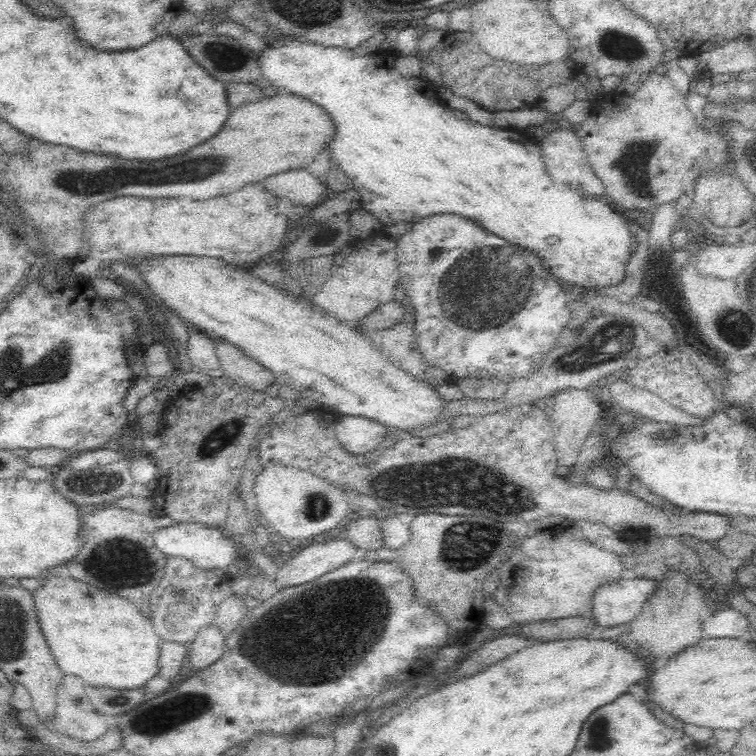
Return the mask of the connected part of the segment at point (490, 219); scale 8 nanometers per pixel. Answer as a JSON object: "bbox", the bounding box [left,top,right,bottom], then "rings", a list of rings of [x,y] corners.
{"bbox":[257,33,638,289],"rings":[[[274,33],[279,37],[272,37],[269,48],[257,53],[263,78],[280,92],[302,96],[330,114],[338,128],[326,148],[330,150],[330,162],[338,164],[350,178],[361,196],[361,208],[385,226],[406,220],[410,224],[430,214],[460,214],[508,242],[532,250],[542,258],[550,274],[566,283],[589,289],[614,286],[623,280],[624,266],[638,240],[602,200],[582,200],[576,192],[560,194],[546,174],[537,142],[524,131],[496,130],[456,118],[450,108],[438,102],[436,92],[428,86],[431,83],[424,77],[404,78],[394,66],[396,56],[389,51],[356,56],[352,49],[325,47]]]}

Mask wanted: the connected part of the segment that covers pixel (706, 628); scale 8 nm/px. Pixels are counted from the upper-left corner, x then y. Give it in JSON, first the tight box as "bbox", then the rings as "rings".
{"bbox":[701,608,750,638],"rings":[[[732,608],[716,612],[714,616],[701,622],[701,625],[702,632],[706,632],[706,636],[710,638],[738,638],[750,628],[746,616]]]}

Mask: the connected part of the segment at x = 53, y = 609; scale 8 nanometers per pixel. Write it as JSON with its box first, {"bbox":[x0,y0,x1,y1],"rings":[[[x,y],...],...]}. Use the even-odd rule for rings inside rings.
{"bbox":[32,574,162,690],"rings":[[[50,574],[41,581],[42,586],[32,592],[37,619],[65,675],[79,676],[84,685],[118,690],[140,688],[158,675],[162,640],[135,604],[72,577]]]}

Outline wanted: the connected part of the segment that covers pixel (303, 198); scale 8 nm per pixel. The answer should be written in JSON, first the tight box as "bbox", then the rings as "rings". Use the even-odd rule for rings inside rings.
{"bbox":[266,170,324,207],"rings":[[[288,170],[270,176],[266,182],[268,192],[290,198],[292,207],[315,206],[324,197],[324,187],[316,177],[306,170]]]}

